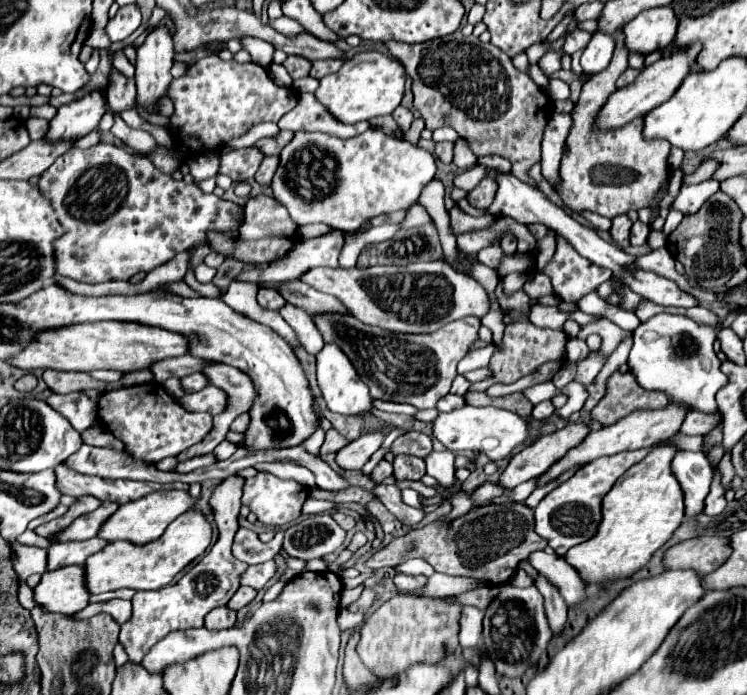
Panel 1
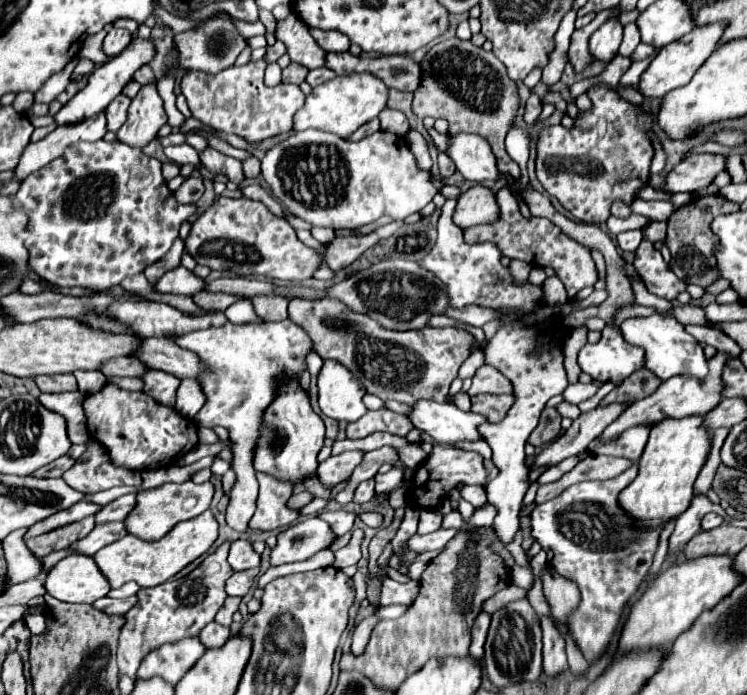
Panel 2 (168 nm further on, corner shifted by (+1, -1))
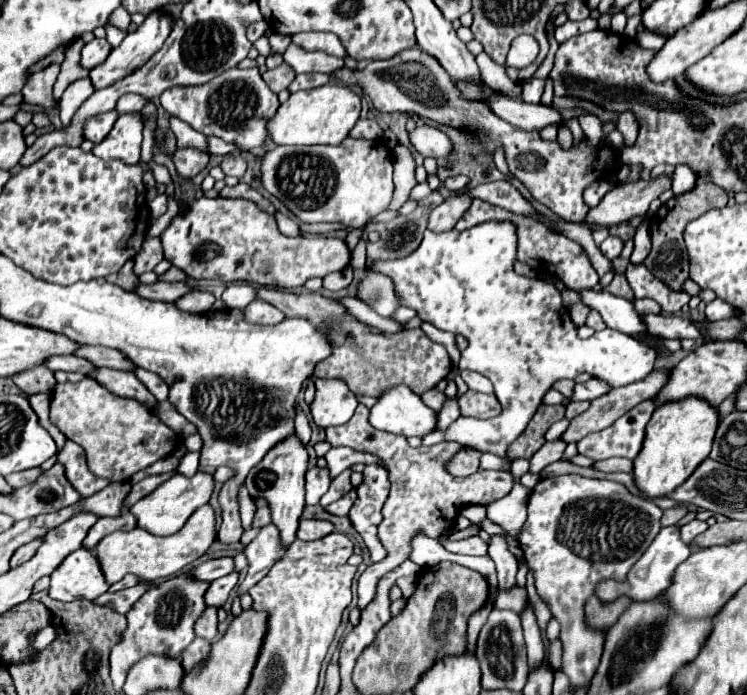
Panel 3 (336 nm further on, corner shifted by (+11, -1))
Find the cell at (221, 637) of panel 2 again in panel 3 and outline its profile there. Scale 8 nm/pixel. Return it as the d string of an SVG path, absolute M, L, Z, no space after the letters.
M196 638L182 654L182 666L186 672L190 672L196 664L200 664L202 660L206 660L210 652L210 642L204 640L204 638Z

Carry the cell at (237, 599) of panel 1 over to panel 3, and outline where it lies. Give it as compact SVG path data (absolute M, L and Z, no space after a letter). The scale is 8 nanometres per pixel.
M208 606L206 610L204 610L204 614L198 618L198 622L196 622L196 626L194 626L194 630L196 630L196 636L202 636L202 638L206 638L206 640L216 640L216 626L218 626L218 618L216 618L216 612L218 612L218 608L216 606Z

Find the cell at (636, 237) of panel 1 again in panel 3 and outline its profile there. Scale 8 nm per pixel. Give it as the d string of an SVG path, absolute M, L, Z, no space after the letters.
M610 234L610 236L600 244L600 250L602 250L604 256L608 256L610 260L614 260L616 256L620 256L622 248L624 248L622 238L620 238L620 236L612 236L612 234Z

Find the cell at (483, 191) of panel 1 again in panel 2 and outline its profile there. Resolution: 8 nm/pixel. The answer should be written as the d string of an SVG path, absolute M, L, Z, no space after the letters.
M472 186L460 194L456 210L454 210L454 224L458 228L476 226L482 222L494 222L498 216L498 206L494 206L494 192L486 186Z

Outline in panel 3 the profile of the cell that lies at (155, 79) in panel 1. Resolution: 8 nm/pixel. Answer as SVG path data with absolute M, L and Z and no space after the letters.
M130 112L122 114L108 138L94 146L94 154L100 158L120 158L126 164L140 162L140 142L142 142L142 114Z

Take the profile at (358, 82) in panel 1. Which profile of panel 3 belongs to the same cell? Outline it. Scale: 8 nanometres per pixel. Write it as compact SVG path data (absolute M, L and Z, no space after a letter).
M326 84L312 90L294 92L268 122L268 132L276 144L340 144L360 118L362 100L348 86Z

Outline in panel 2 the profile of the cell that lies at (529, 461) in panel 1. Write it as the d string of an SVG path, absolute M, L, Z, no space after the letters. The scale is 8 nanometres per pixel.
M608 404L608 406L598 406L586 414L580 414L572 426L556 438L552 444L548 444L534 460L534 466L554 466L562 462L568 456L576 456L588 448L588 444L604 432L606 426L610 426L624 410L628 404Z

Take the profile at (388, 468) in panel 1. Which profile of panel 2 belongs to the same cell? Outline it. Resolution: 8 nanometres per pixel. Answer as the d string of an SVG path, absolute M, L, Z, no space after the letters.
M366 480L358 486L356 494L354 494L354 504L364 504L364 502L370 502L374 498L374 480Z

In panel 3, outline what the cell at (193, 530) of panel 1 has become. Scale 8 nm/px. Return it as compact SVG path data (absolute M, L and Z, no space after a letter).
M206 504L206 506L200 506L192 514L192 518L188 518L182 530L178 530L172 536L154 536L142 528L134 528L130 532L112 532L98 542L94 552L108 584L122 580L126 574L134 574L142 582L156 582L156 580L164 580L172 576L174 572L182 570L190 562L198 560L216 538L214 526L216 526L214 510Z

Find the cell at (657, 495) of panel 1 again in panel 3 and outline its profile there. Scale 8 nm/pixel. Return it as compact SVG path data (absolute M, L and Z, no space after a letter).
M684 398L678 402L668 402L654 410L648 426L646 438L640 454L634 458L634 484L644 498L654 500L672 494L680 484L684 484L696 466L704 462L710 454L714 432L718 428L718 412L708 402L700 398Z

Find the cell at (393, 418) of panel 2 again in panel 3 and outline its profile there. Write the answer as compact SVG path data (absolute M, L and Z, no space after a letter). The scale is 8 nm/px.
M358 404L356 414L344 426L326 428L326 440L332 446L350 446L354 450L380 456L388 468L388 478L392 484L390 496L382 508L384 520L378 526L378 538L388 554L384 560L370 564L358 578L358 608L364 608L374 598L378 580L410 556L410 540L418 530L422 530L430 538L436 538L442 530L454 526L454 518L460 508L470 504L488 504L492 500L506 496L512 490L512 474L506 474L506 472L478 470L476 474L466 478L456 478L448 474L448 468L444 466L444 462L448 462L448 458L452 458L452 454L460 450L460 444L440 442L434 446L410 448L410 444L402 440L402 436L376 430L368 422L368 414L370 414L370 408L366 408L364 404Z

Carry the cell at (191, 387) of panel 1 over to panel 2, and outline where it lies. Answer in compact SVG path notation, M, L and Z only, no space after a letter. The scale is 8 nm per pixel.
M146 370L146 374L142 374L140 380L144 382L144 388L142 388L144 394L154 398L162 406L174 408L174 390L178 388L178 382L180 382L176 376L158 372L158 370Z

